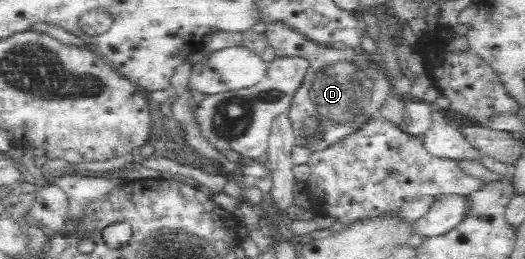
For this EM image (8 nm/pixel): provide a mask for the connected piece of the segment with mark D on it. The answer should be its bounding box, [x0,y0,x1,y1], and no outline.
[263,23,391,153]

